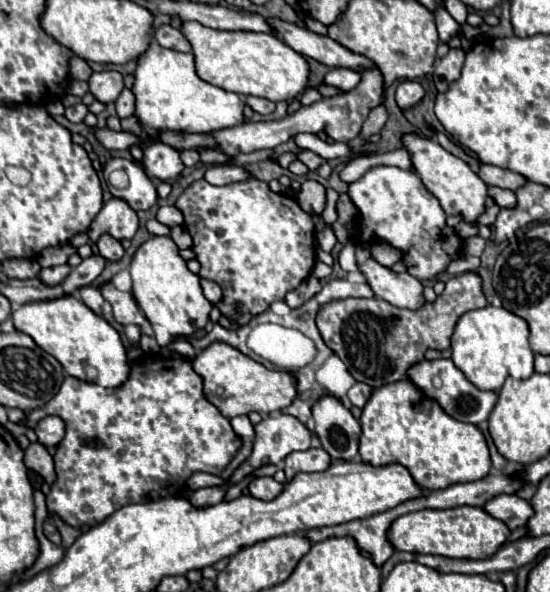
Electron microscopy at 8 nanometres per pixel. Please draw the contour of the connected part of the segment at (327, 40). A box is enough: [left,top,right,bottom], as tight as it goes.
[267,19,377,71]

